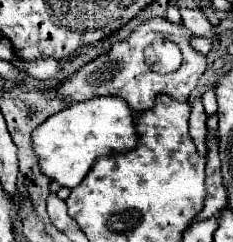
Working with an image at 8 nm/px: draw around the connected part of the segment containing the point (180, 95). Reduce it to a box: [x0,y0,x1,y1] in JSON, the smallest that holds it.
[56,17,206,113]

